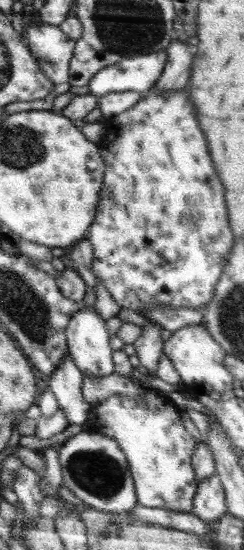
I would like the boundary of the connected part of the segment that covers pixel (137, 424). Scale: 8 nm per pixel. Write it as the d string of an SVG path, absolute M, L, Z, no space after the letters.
M158 389L136 400L114 395L90 407L88 431L108 435L121 444L136 484L137 503L180 512L193 512L198 482L192 467L196 439L186 431L180 410Z

